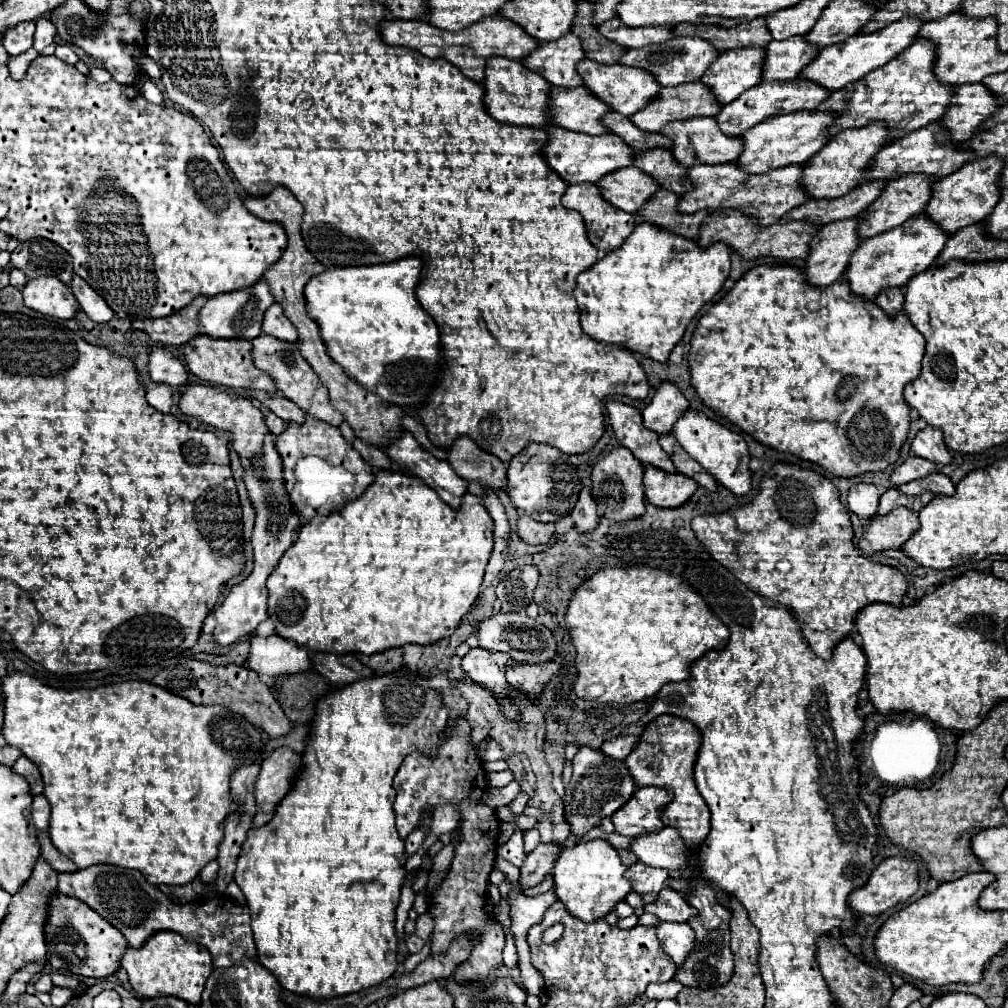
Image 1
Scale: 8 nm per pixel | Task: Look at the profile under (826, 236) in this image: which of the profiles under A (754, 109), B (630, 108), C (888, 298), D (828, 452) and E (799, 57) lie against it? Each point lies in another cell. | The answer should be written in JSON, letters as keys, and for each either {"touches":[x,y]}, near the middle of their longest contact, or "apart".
{"A":"apart","B":"apart","C":"apart","D":{"touches":[816,284]},"E":"apart"}

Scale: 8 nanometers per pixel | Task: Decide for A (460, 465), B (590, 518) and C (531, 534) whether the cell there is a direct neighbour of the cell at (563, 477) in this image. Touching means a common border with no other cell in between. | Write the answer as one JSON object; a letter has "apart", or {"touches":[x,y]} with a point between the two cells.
{"A":{"touches":[506,474]},"B":{"touches":[576,501]},"C":{"touches":[535,519]}}

